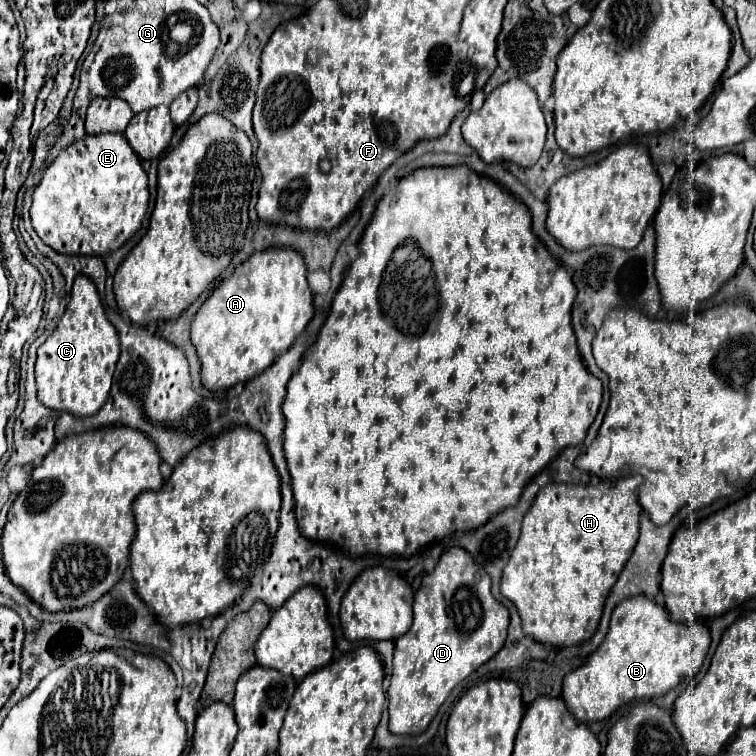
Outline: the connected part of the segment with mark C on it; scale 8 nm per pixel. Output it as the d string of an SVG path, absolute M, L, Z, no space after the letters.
M80 274L74 280L68 306L66 306L56 330L38 348L38 358L36 358L38 400L52 410L70 412L74 416L96 414L104 406L104 402L108 400L112 374L114 374L118 356L120 356L120 340L118 340L118 334L116 334L116 328L104 316L104 308L102 308L102 302L100 302L100 296L98 296L98 290L94 286L94 282L88 276Z

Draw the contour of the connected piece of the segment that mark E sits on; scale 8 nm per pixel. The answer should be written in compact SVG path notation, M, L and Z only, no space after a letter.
M100 134L84 136L76 140L46 168L40 184L32 194L30 218L36 234L44 244L60 254L86 254L86 256L106 256L118 250L138 228L146 216L150 202L148 176L140 164L136 152L124 140L124 134Z

